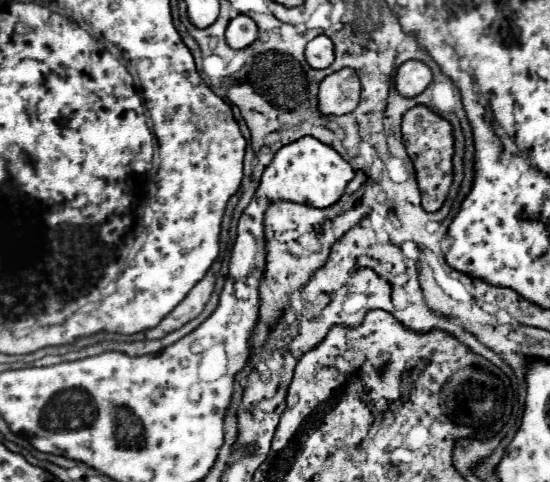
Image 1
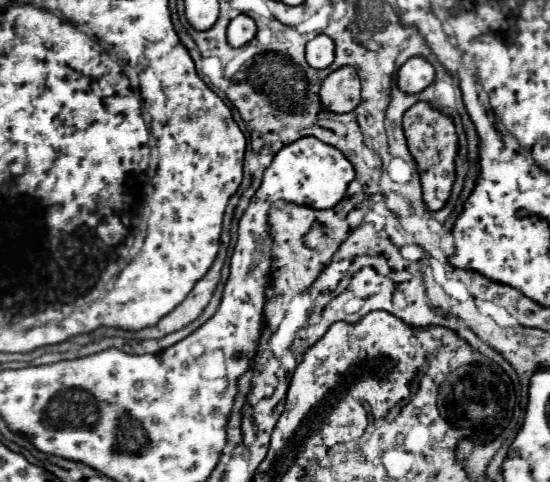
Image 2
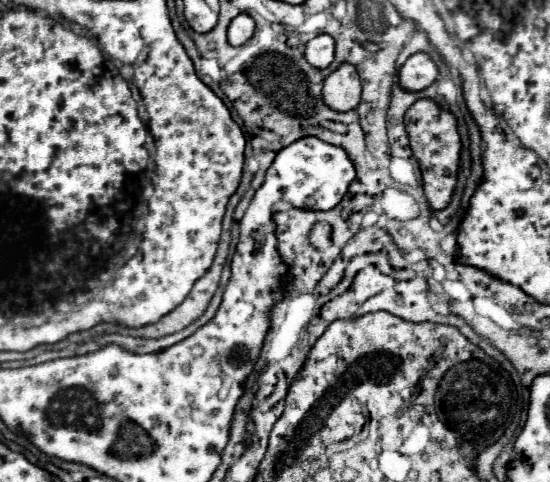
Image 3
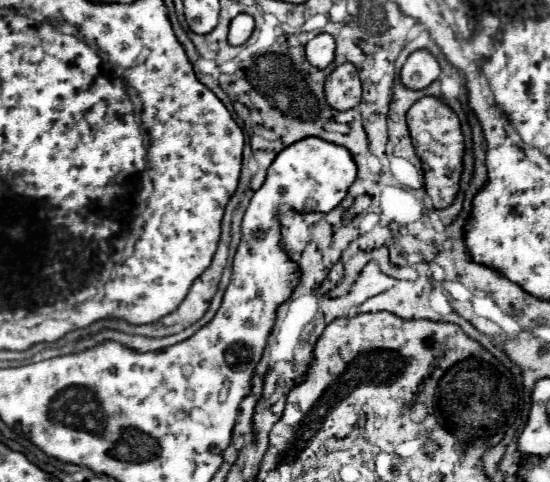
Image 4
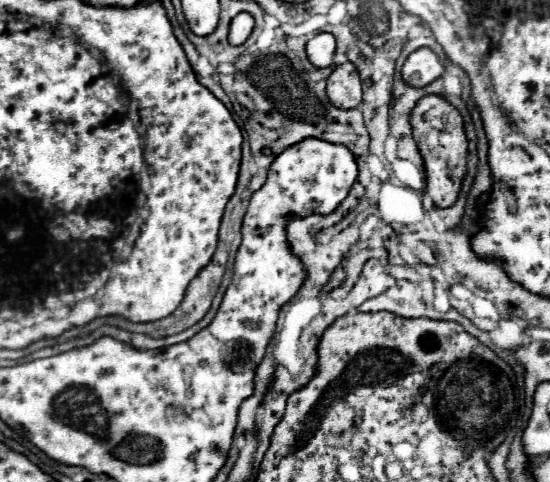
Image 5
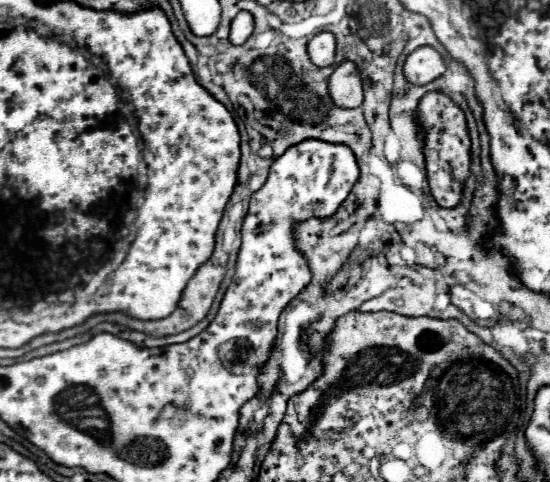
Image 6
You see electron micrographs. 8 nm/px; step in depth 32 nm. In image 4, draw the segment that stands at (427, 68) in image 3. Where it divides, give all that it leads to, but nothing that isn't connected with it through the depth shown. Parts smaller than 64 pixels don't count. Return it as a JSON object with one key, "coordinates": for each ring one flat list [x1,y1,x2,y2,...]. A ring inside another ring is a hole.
{"coordinates":[[426,50,410,54,400,70,400,80,410,90,422,90,430,86,438,76,440,76,440,66,436,58]]}

